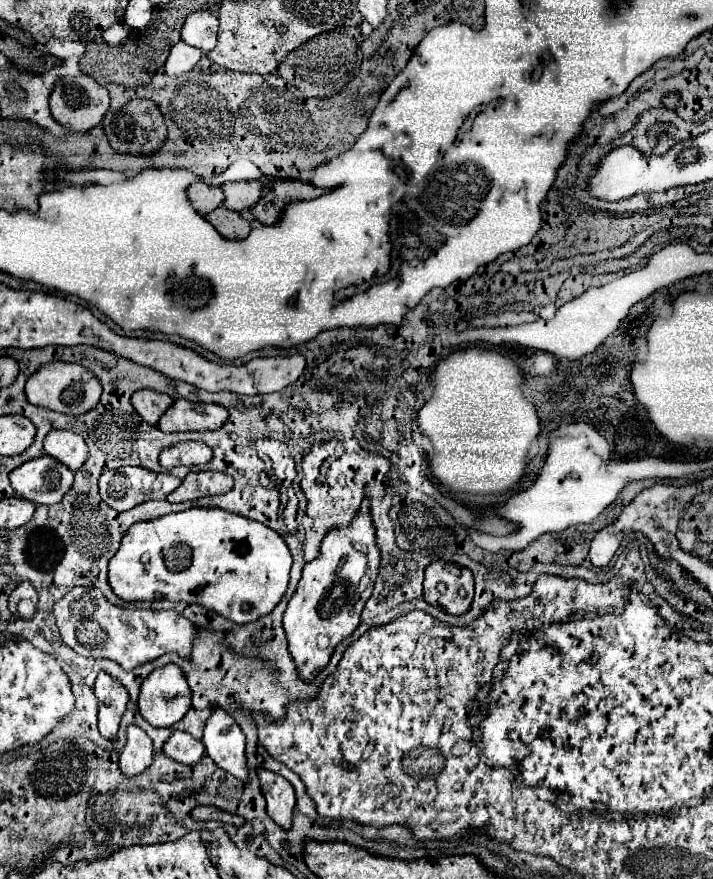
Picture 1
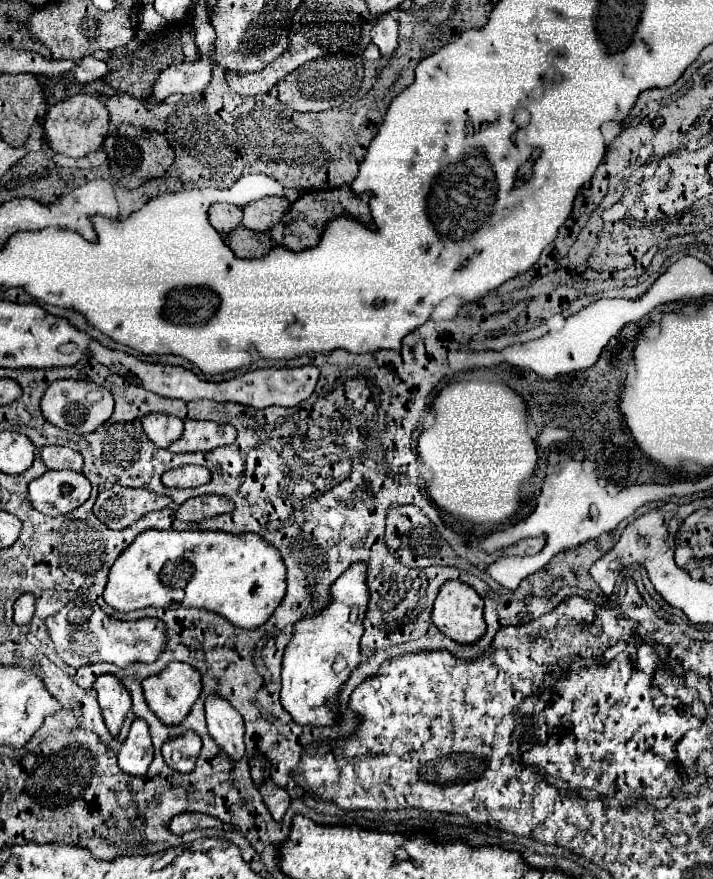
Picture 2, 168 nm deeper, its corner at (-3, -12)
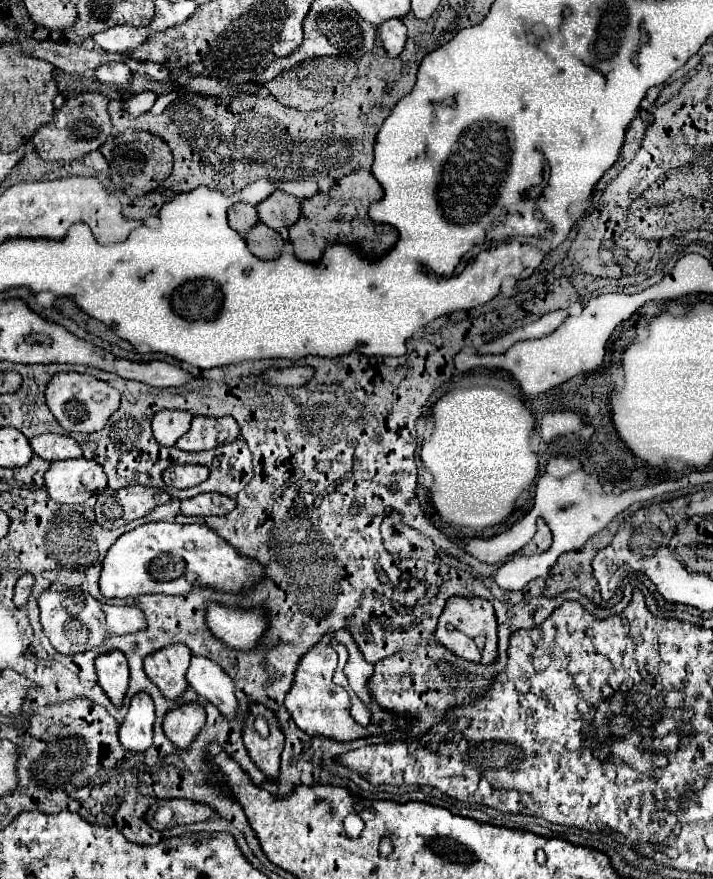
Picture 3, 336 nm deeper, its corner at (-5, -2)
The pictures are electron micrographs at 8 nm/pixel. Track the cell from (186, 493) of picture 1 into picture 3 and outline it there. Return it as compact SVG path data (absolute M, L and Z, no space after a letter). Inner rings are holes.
M205 492L189 500L181 500L181 512L185 516L225 516L237 506L237 502L225 494Z

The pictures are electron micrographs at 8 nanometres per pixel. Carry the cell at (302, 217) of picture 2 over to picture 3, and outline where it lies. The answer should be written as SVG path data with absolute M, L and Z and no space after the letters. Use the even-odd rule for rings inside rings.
M355 170L353 174L341 178L329 192L319 192L311 198L305 198L301 202L301 218L289 228L289 240L295 248L295 256L299 260L317 262L327 242L357 244L365 256L385 254L397 242L397 232L393 226L373 222L367 214L369 204L381 198L383 188L369 170Z

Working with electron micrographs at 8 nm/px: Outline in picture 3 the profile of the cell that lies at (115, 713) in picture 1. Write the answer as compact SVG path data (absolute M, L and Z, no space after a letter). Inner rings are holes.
M113 650L109 654L103 654L95 660L97 668L97 682L103 688L103 692L109 696L109 700L119 708L123 704L127 686L129 686L129 668L127 658L123 652Z

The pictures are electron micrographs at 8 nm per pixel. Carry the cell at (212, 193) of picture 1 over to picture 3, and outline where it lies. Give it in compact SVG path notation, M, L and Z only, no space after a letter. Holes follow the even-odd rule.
M243 202L233 204L233 206L229 208L227 218L229 218L229 226L231 226L235 232L241 232L243 236L245 236L245 234L259 222L255 206L251 206L251 204L243 204Z

